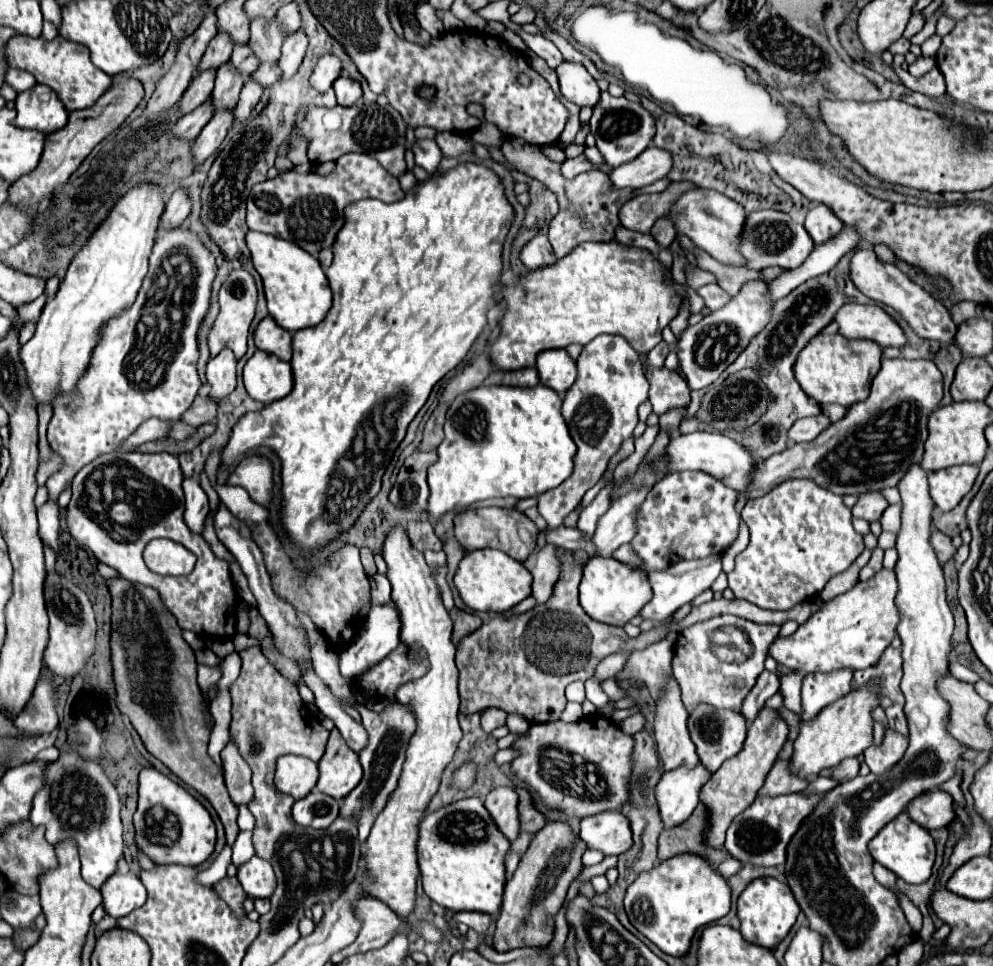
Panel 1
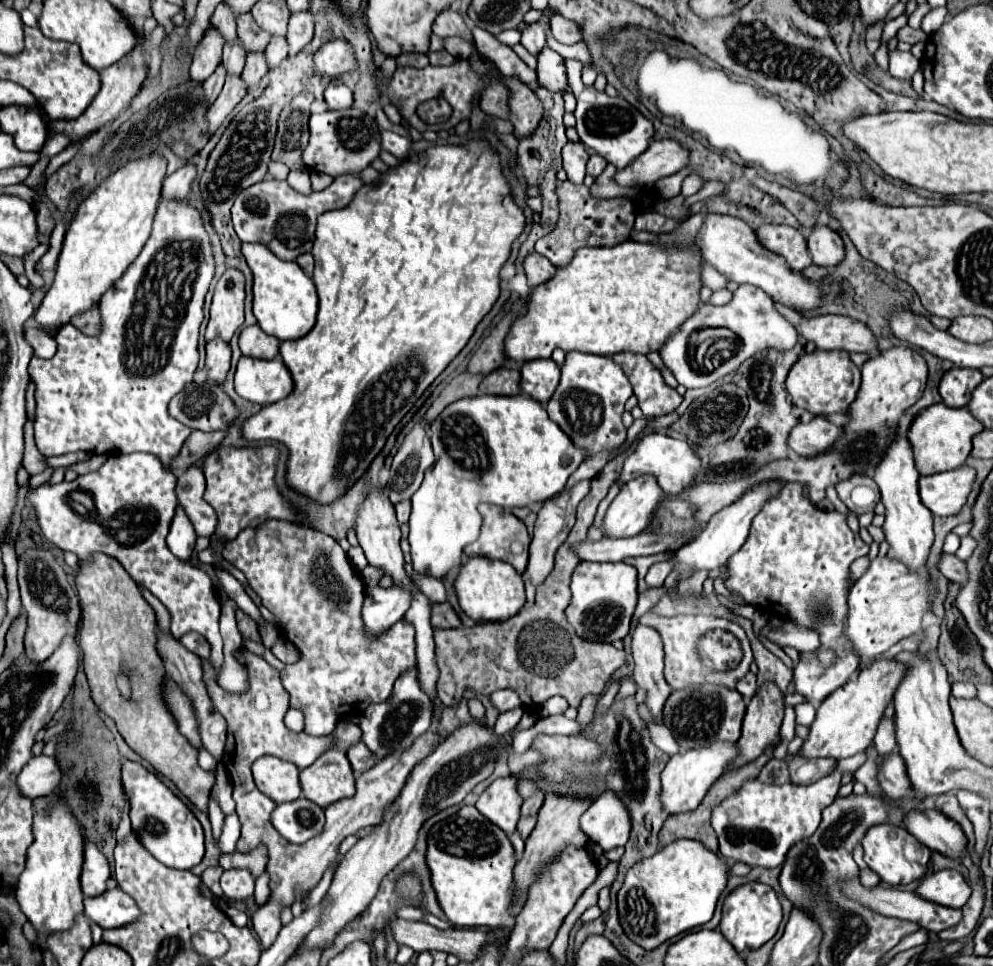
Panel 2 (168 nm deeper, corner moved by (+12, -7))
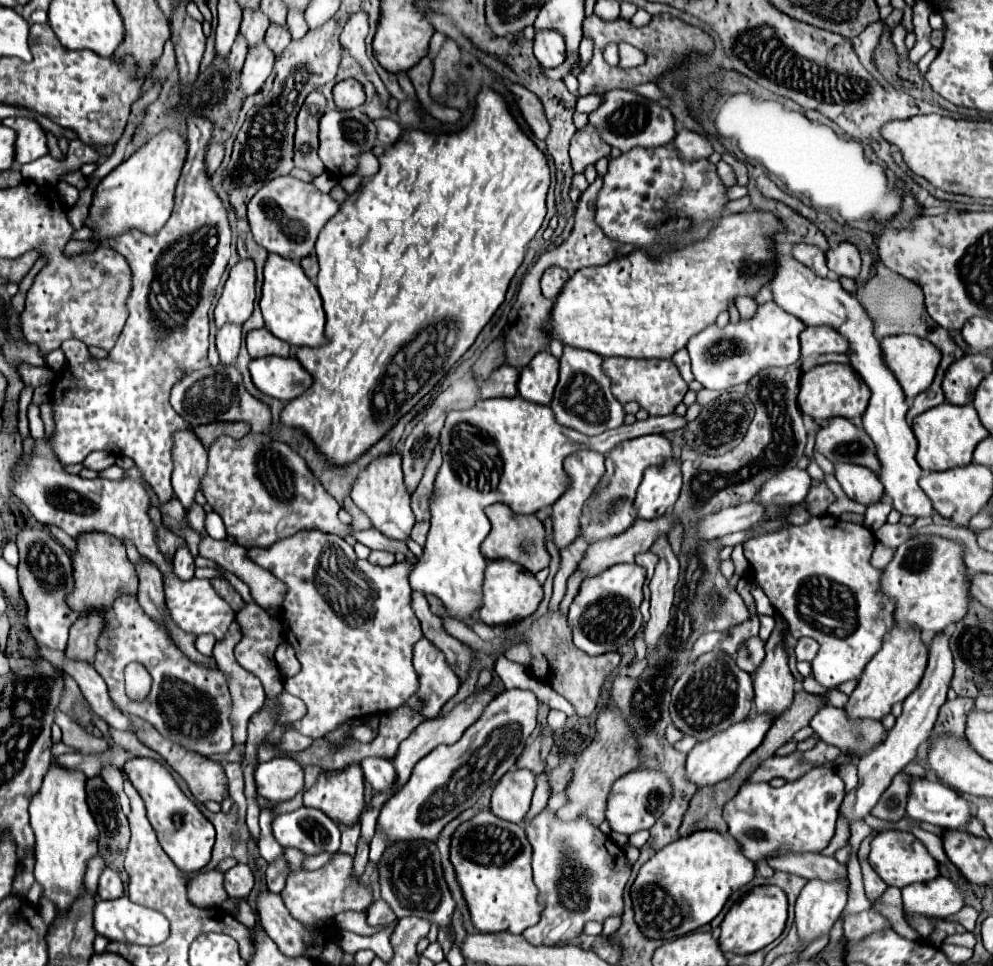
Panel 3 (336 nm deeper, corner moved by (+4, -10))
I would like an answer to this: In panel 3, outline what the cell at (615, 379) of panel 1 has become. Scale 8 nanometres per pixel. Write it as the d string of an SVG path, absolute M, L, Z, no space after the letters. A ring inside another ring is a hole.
M564 347L560 357L560 381L550 403L558 423L576 429L584 435L600 435L608 429L620 427L624 423L624 405L612 395L610 379L602 371L602 357L592 355L592 351L580 351L578 347Z

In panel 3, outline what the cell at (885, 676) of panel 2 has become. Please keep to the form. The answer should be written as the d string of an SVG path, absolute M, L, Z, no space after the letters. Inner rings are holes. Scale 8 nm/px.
M892 627L882 643L882 649L870 659L862 677L858 679L858 687L848 699L844 707L850 719L882 719L890 713L890 707L896 701L904 701L920 683L922 673L928 661L928 647L922 641L920 631L900 631L900 627Z

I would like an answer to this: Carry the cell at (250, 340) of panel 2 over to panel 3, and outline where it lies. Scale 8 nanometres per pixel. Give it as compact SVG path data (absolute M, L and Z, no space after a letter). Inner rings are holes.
M266 327L250 331L246 335L246 345L248 345L248 353L252 359L266 357L266 355L278 355L278 357L290 355L290 345L284 343L282 339L276 339Z

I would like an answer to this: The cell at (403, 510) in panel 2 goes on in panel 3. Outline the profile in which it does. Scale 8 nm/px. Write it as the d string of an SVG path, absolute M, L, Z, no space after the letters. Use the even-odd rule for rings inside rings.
M436 445L432 459L430 459L426 471L424 471L424 477L422 477L418 489L412 495L412 511L414 511L418 521L430 519L430 499L432 499L432 493L434 493L434 479L436 479L440 465L442 465L442 455L440 455L440 447Z

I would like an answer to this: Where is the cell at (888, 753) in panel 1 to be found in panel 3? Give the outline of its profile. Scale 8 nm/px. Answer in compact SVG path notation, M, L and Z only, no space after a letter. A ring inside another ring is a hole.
M912 779L906 813L916 821L964 831L972 819L972 807L960 793L930 779Z

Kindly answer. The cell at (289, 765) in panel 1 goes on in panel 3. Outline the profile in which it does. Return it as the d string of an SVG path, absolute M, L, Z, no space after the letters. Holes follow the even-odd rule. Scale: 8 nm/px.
M274 757L270 761L258 763L254 779L260 797L272 803L282 803L292 799L302 789L304 771L294 759Z

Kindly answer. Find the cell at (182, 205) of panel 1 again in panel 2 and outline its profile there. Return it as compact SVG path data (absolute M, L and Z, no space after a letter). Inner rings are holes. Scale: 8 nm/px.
M186 164L184 168L176 170L172 176L164 180L162 198L164 200L186 200L190 196L190 184L196 176L196 168L192 164Z

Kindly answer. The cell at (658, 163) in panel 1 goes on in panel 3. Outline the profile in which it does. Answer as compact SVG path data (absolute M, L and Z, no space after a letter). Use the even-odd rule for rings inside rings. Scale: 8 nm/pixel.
M682 129L676 139L672 141L672 145L680 151L680 157L686 159L686 161L694 161L694 159L706 159L712 155L712 143L696 133L696 131L690 131L690 129Z

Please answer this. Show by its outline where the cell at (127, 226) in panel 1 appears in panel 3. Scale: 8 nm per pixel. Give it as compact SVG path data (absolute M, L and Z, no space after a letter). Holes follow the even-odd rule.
M162 129L150 137L138 151L110 171L96 187L86 225L94 227L94 239L110 239L128 229L156 233L168 221L174 207L174 191L180 179L188 143L172 129Z

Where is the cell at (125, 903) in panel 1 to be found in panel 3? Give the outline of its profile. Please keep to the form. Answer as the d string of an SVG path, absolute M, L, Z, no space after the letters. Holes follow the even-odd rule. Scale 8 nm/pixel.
M126 895L118 897L114 901L98 901L94 907L94 929L98 935L106 937L108 941L120 941L120 943L134 943L134 945L158 945L168 937L168 919L152 911L148 907L132 903Z

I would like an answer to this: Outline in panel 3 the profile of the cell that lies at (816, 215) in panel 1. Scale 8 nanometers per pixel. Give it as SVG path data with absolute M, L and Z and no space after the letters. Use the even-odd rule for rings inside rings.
M840 243L838 249L830 249L826 253L826 261L832 273L836 273L838 277L852 277L852 279L856 279L862 265L860 253L852 243Z

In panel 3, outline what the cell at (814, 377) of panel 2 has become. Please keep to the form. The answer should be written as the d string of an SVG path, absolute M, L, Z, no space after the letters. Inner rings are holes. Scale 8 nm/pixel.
M842 363L818 365L818 367L810 369L808 373L804 373L804 377L800 381L798 407L802 409L802 413L810 415L816 421L832 419L832 417L846 417L846 419L858 417L866 411L868 401L870 401L870 399L864 401L860 385L862 385L860 377L850 365L842 365Z

